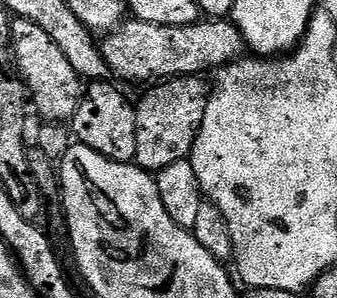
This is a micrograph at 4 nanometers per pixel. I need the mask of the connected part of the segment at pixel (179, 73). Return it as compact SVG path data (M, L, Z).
M130 18L117 30L108 32L99 46L114 76L144 85L197 77L193 75L201 75L204 71L213 73L229 63L236 63L247 51L244 35L228 18L198 21L182 27L147 25L147 21Z

